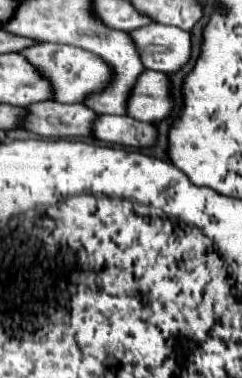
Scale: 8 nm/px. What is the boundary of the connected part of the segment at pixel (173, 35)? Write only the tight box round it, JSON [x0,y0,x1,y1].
[131,24,191,74]

